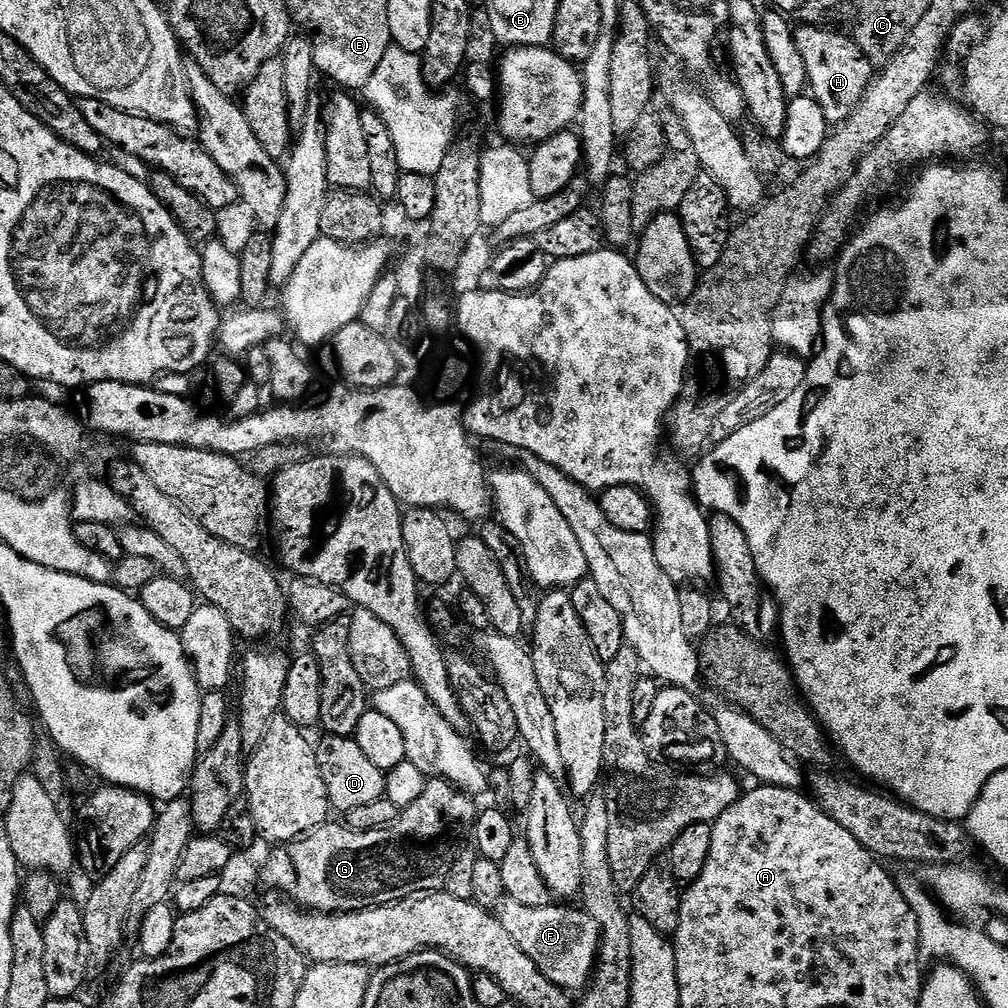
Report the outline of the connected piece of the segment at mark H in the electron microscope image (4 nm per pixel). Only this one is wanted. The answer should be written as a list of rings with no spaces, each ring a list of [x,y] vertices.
[[[799,26],[795,29],[795,42],[806,63],[808,90],[822,107],[823,116],[829,125],[845,121],[864,97],[876,74],[864,52],[845,33],[844,35],[818,26]]]

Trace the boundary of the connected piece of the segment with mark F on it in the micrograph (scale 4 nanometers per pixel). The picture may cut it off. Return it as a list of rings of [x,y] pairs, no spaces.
[[[503,895],[494,905],[494,915],[506,934],[522,946],[526,958],[530,958],[550,982],[565,990],[587,989],[600,954],[600,934],[594,918],[590,918],[583,907],[568,908],[572,906],[552,903],[556,902],[545,902],[540,908],[522,906],[514,902],[514,898]]]

